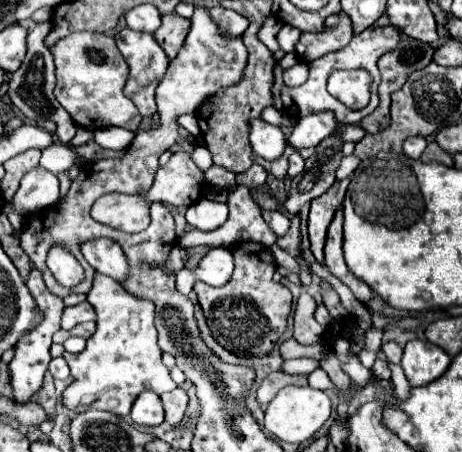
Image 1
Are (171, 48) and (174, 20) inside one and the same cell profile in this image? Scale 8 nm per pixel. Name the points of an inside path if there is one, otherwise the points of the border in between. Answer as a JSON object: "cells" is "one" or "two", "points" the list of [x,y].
{"cells":"one","points":[[173,48]]}

